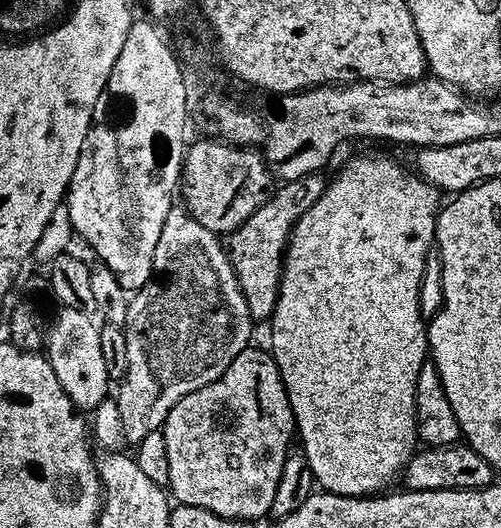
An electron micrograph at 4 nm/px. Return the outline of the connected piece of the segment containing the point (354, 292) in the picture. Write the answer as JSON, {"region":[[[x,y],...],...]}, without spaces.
{"region":[[[361,155],[358,159],[353,159],[341,172],[337,175],[337,180],[330,182],[326,191],[321,195],[319,201],[308,210],[304,217],[293,227],[293,233],[289,237],[289,245],[285,249],[285,266],[281,268],[281,289],[277,304],[273,310],[273,318],[271,326],[273,326],[273,347],[271,346],[271,354],[274,361],[279,365],[279,373],[283,377],[283,385],[287,389],[287,397],[289,404],[293,410],[293,420],[297,423],[295,432],[296,438],[299,440],[300,450],[307,457],[307,465],[311,465],[311,473],[313,474],[314,484],[320,490],[330,491],[336,495],[360,495],[362,497],[372,497],[378,493],[384,492],[385,487],[393,478],[400,476],[408,465],[411,456],[418,450],[419,436],[417,433],[417,382],[419,381],[419,369],[427,362],[427,352],[429,349],[429,337],[427,334],[426,316],[421,316],[421,282],[425,279],[425,258],[428,257],[429,251],[434,250],[435,240],[437,238],[437,213],[443,206],[442,192],[437,188],[426,183],[416,170],[404,167],[397,159],[392,159],[389,155]]]}

